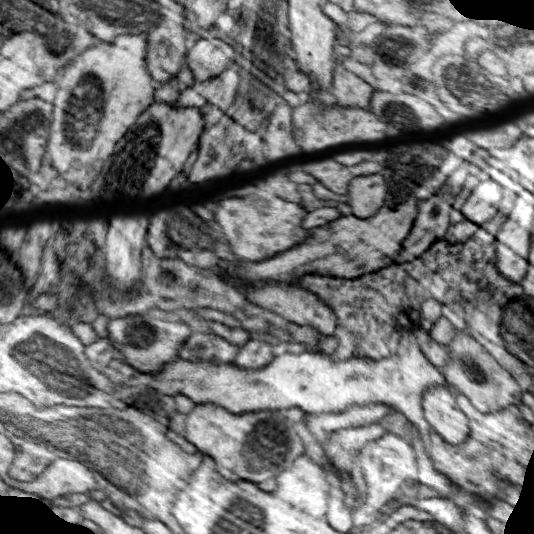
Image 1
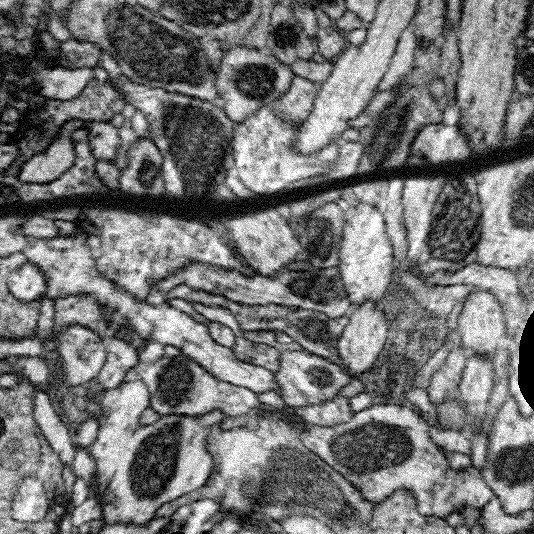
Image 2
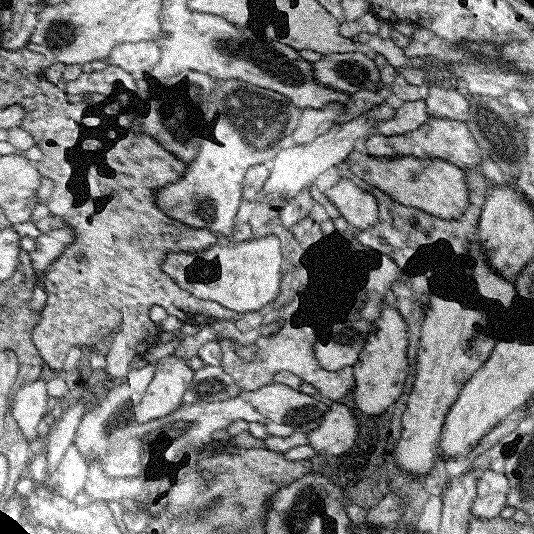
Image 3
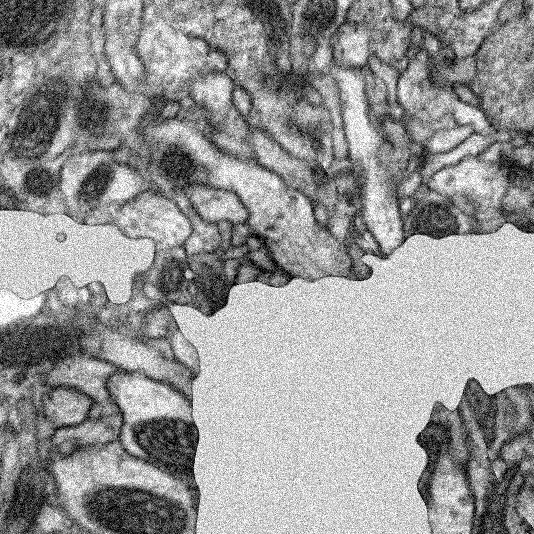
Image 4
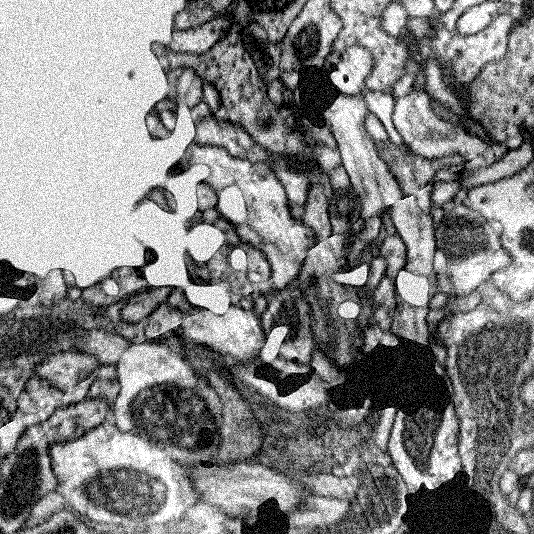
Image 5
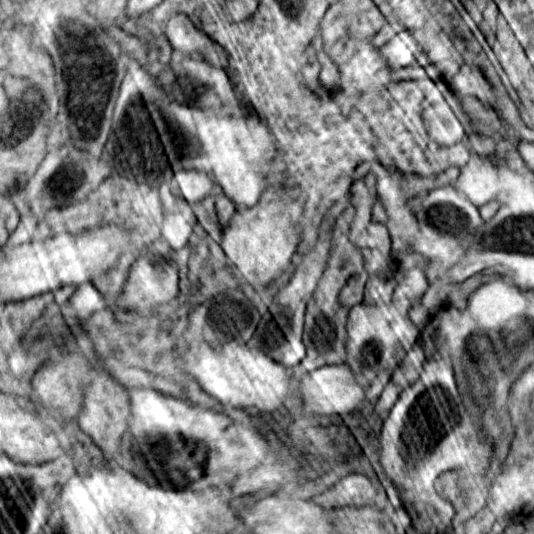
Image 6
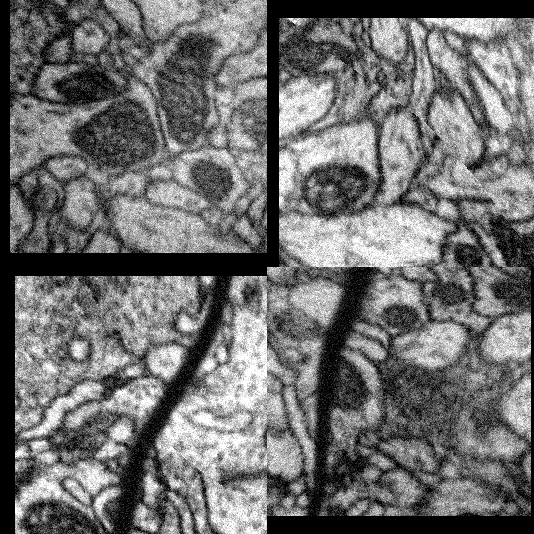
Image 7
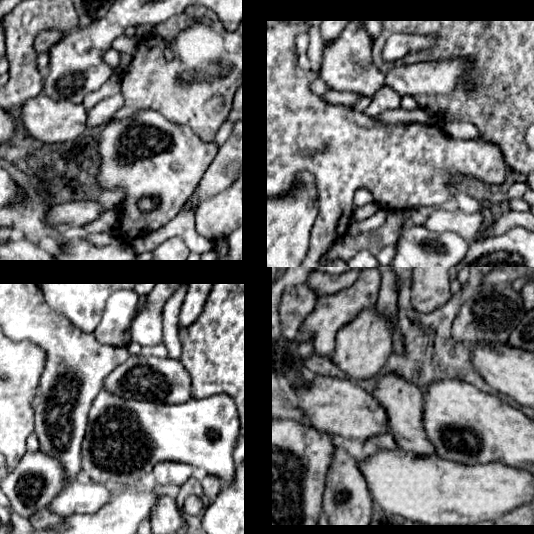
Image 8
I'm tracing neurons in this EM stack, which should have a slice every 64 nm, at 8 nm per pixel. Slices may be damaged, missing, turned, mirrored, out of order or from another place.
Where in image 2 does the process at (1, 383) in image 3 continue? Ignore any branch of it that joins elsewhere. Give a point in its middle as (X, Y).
(29, 504)

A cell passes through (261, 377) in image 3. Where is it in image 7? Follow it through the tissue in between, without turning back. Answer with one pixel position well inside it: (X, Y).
(450, 306)

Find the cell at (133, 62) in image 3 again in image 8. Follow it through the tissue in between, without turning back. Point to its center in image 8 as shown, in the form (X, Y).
(115, 331)

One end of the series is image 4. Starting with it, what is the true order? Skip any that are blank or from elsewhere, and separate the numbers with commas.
4, 5, 1, 2, 6, 7, 8, 3

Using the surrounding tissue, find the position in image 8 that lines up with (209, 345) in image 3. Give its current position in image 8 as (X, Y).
(352, 258)

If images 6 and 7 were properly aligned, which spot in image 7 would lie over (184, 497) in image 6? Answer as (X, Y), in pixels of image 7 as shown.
(319, 222)

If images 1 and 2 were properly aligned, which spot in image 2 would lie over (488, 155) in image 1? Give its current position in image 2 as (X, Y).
(125, 107)

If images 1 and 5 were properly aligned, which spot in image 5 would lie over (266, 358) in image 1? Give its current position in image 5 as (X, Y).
(393, 242)

